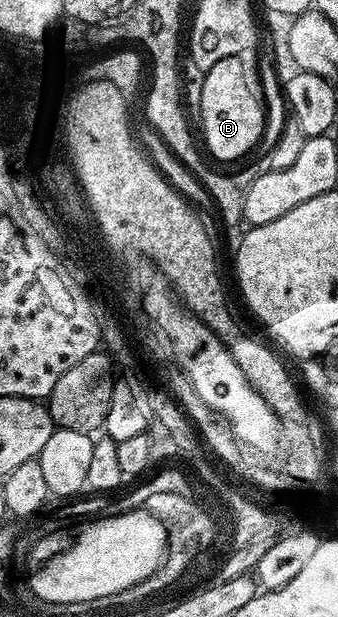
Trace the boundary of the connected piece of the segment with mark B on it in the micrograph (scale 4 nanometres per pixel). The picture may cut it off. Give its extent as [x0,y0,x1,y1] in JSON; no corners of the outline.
[200,50,266,160]

